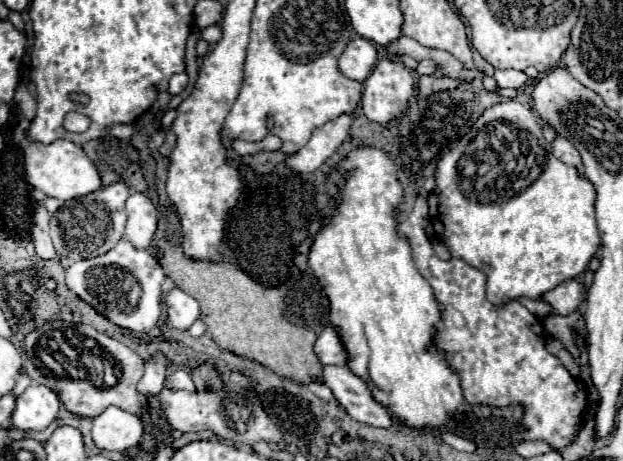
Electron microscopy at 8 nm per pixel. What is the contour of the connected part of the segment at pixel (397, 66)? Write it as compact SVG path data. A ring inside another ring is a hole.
M379 60L367 80L363 82L363 96L361 96L361 108L363 114L379 124L387 124L399 114L403 114L409 106L409 100L415 96L415 78L413 74L397 60Z

